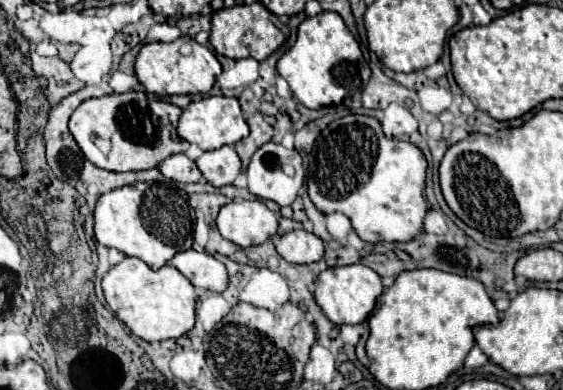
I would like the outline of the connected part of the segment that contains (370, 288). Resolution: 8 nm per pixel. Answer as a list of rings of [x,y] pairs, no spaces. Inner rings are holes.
[[[351,264],[351,266],[337,266],[337,268],[323,270],[317,280],[315,300],[333,324],[337,324],[337,326],[359,324],[359,322],[367,320],[367,316],[375,308],[375,300],[381,296],[381,292],[383,292],[381,276],[375,270],[371,270],[363,264]]]

